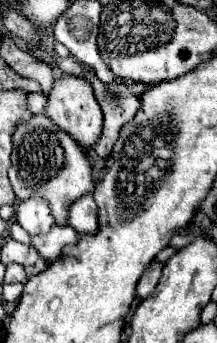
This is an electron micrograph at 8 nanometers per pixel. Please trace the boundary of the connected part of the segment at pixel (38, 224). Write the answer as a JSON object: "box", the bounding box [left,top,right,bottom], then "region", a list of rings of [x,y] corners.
{"box":[16,196,56,236],"region":[[[30,196],[16,204],[16,222],[32,236],[44,234],[56,224],[48,200],[38,196]]]}

